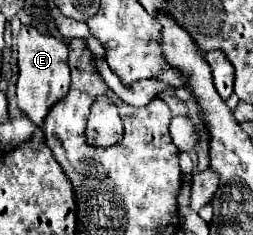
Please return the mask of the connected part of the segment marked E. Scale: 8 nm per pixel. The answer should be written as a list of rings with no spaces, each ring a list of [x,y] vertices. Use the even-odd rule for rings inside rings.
[[[22,25],[18,33],[18,107],[40,127],[48,107],[60,101],[68,93],[70,69],[68,69],[66,45],[50,33],[40,33],[34,25]]]

